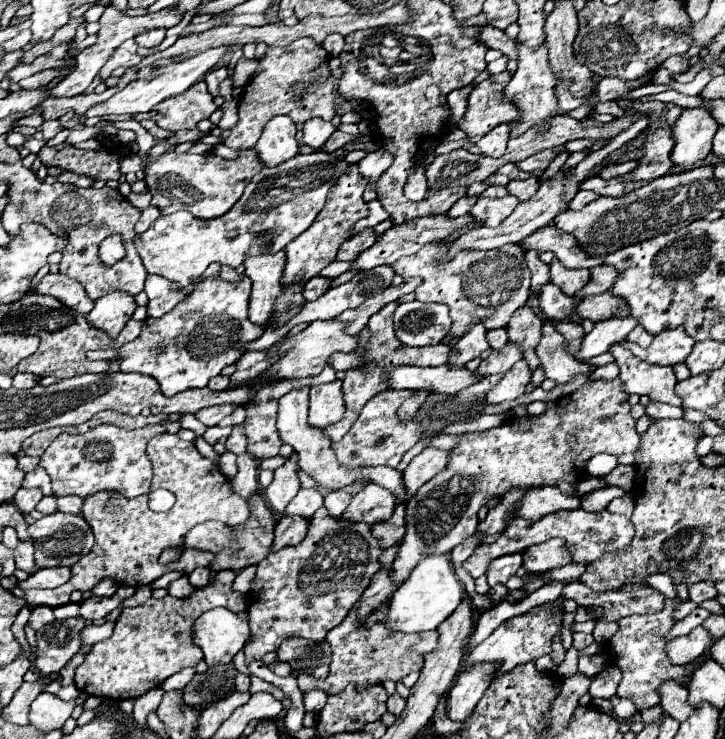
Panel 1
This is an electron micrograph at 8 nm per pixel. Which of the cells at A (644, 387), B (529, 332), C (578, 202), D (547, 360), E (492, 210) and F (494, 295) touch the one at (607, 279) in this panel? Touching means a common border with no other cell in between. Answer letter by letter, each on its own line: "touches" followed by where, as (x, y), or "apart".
A: apart
B: apart
C: apart
D: apart
E: apart
F: apart

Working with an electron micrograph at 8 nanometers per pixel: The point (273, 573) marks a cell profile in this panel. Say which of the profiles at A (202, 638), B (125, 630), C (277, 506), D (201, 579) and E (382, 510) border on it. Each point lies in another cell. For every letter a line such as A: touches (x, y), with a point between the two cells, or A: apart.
A: touches (249, 627)
B: touches (247, 603)
C: apart
D: apart
E: touches (355, 522)

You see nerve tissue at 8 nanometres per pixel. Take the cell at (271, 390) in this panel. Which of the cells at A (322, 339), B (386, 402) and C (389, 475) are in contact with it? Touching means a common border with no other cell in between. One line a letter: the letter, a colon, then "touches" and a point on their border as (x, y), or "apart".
A: touches (300, 378)
B: apart
C: touches (277, 410)

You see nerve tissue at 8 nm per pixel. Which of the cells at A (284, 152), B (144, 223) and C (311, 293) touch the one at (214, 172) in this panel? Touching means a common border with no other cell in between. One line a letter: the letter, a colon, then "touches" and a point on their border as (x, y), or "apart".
A: touches (259, 156)
B: touches (156, 207)
C: apart

